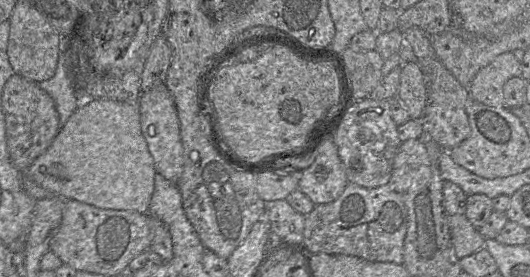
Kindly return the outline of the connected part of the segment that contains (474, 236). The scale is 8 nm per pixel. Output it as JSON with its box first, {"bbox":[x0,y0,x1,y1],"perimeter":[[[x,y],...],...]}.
{"bbox":[449,214,485,259],"perimeter":[[[465,214],[449,215],[449,228],[456,256],[461,259],[485,247],[485,239]]]}

